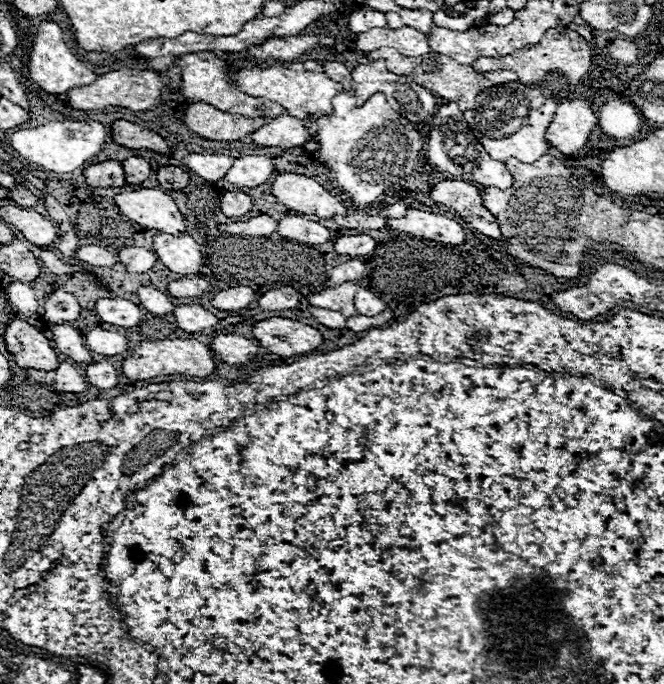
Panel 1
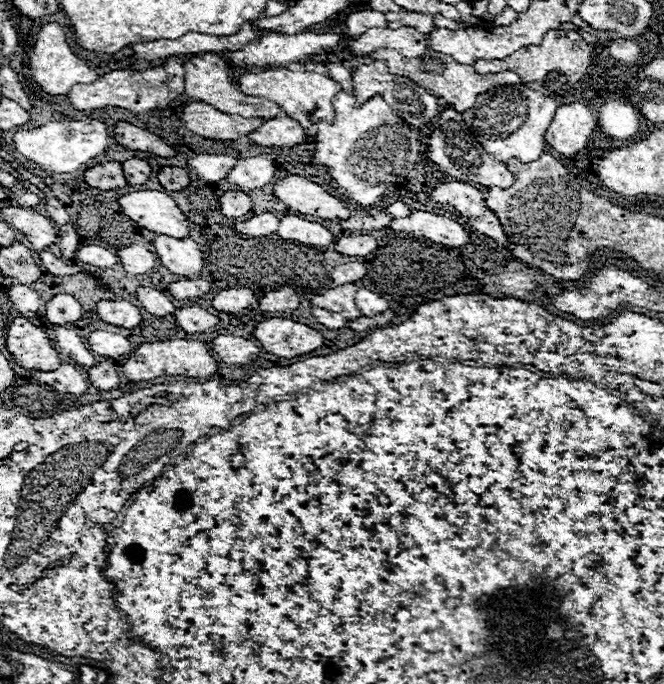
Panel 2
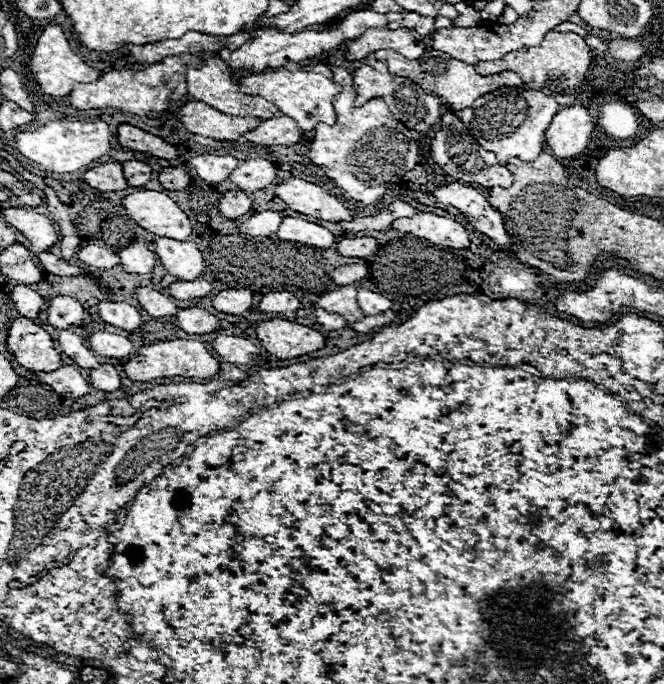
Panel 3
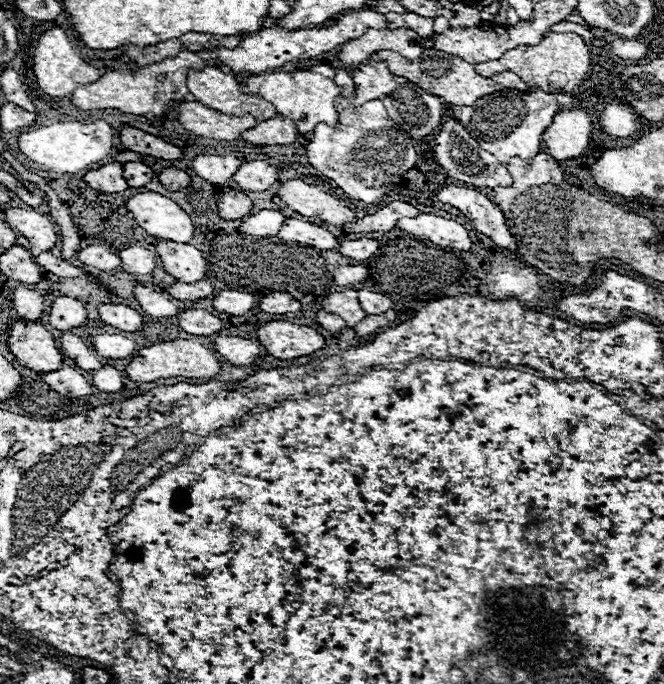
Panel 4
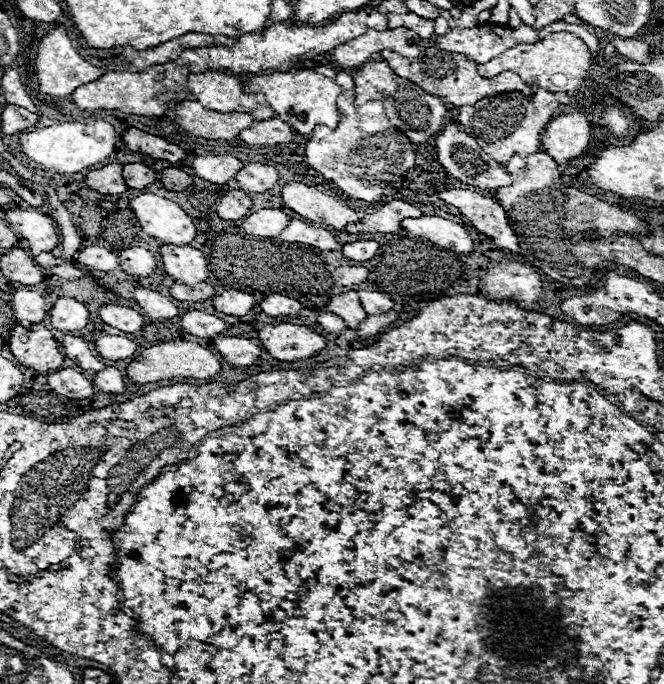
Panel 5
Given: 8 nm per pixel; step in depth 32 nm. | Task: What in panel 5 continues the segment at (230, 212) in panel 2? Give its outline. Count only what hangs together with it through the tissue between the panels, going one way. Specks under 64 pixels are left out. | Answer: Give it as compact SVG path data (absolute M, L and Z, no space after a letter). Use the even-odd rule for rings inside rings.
M228 190L220 204L218 204L218 216L222 220L240 220L250 214L252 200L242 190Z

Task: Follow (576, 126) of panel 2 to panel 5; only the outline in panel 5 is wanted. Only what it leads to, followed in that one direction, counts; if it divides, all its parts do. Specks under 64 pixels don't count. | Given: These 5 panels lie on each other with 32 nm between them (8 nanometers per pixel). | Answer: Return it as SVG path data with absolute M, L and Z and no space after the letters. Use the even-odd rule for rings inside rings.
M582 112L558 114L542 132L542 148L558 164L580 156L590 142L592 124Z

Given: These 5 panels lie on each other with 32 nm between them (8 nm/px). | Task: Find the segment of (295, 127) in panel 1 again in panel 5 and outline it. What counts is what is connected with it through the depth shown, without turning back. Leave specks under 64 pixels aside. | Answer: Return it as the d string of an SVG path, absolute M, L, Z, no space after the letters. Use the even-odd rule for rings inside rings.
M274 116L262 122L254 122L250 128L242 130L238 138L244 140L246 144L268 146L268 144L288 144L294 140L294 134L296 130L288 122Z

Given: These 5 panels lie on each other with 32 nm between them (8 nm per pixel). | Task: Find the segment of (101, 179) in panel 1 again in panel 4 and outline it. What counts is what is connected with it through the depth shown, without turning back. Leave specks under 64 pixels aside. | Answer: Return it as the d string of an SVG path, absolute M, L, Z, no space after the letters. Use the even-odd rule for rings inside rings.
M110 162L104 164L96 170L90 170L84 174L84 182L104 194L112 194L112 192L122 192L128 188L124 174L122 174L122 164L120 162Z

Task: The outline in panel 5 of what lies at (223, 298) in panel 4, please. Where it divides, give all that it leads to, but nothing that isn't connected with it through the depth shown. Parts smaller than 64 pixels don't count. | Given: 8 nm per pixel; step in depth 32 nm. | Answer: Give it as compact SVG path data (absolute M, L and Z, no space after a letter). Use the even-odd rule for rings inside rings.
M224 290L214 298L214 308L228 316L244 316L254 308L254 304L256 298L252 294L238 290Z

